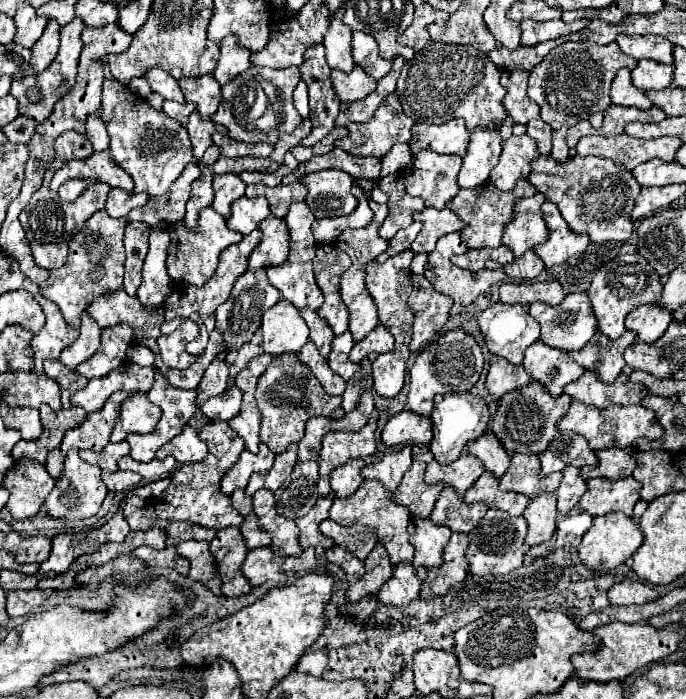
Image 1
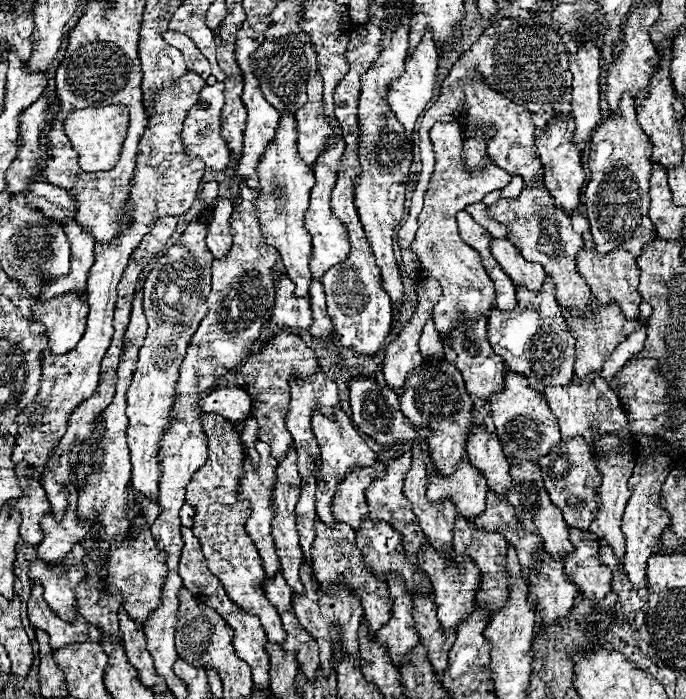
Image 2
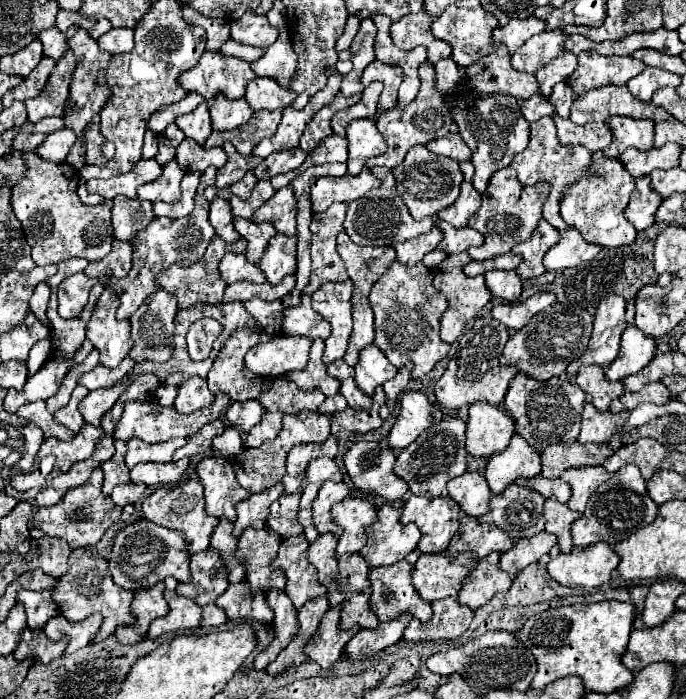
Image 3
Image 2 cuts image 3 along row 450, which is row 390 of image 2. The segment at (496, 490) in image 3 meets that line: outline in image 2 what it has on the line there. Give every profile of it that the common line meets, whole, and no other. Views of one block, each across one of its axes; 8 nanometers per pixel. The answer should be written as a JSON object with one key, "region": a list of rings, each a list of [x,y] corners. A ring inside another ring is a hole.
{"region":[[[506,370],[504,390],[494,392],[490,396],[490,408],[492,408],[492,420],[496,426],[496,434],[502,440],[504,454],[508,458],[538,460],[540,456],[544,456],[544,452],[548,452],[548,448],[552,448],[552,444],[560,442],[556,416],[552,416],[552,410],[548,408],[546,400],[528,386],[522,374]]]}

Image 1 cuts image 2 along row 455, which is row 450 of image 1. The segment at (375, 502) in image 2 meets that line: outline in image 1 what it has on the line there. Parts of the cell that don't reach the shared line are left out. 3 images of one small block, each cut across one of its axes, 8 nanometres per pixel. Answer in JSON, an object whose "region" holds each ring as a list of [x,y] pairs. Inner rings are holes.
{"region":[[[406,446],[400,452],[386,454],[378,464],[366,466],[362,470],[362,476],[364,480],[378,480],[388,492],[394,492],[410,466],[412,466],[412,450],[410,446]]]}

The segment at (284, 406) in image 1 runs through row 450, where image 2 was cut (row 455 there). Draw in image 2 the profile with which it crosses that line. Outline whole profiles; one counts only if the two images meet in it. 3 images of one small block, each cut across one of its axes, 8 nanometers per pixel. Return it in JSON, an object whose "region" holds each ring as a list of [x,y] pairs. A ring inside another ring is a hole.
{"region":[[[280,332],[272,336],[266,344],[262,344],[258,350],[250,352],[246,360],[232,370],[236,374],[236,386],[240,386],[252,400],[252,410],[258,420],[258,438],[270,444],[272,456],[276,460],[280,460],[292,444],[292,436],[284,424],[284,418],[288,414],[288,404],[290,404],[290,386],[288,386],[290,374],[310,376],[312,372],[316,372],[316,368],[318,364],[316,364],[314,350],[310,350],[300,336]]]}

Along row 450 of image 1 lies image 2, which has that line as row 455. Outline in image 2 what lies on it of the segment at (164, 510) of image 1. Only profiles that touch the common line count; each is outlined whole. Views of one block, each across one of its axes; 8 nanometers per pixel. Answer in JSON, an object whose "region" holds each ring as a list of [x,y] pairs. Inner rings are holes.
{"region":[[[204,414],[202,416],[202,430],[206,434],[208,444],[208,460],[206,464],[194,474],[192,482],[186,486],[186,502],[196,508],[194,518],[194,536],[202,544],[202,552],[208,560],[210,572],[222,582],[228,596],[248,614],[254,614],[260,618],[266,636],[274,644],[284,642],[284,630],[282,630],[282,618],[278,610],[270,604],[270,600],[264,596],[262,580],[264,580],[264,568],[262,560],[258,556],[258,550],[254,548],[250,536],[246,534],[246,518],[248,518],[248,500],[238,500],[238,484],[242,472],[242,444],[236,426],[222,418],[220,414]]]}

